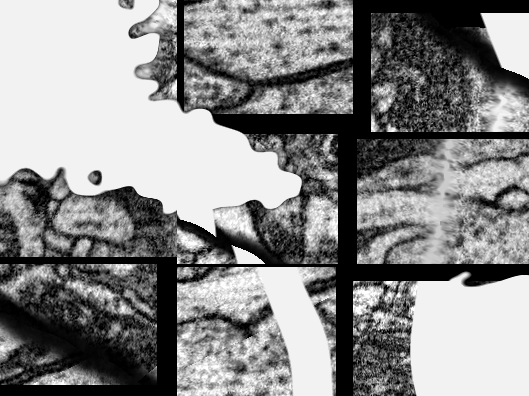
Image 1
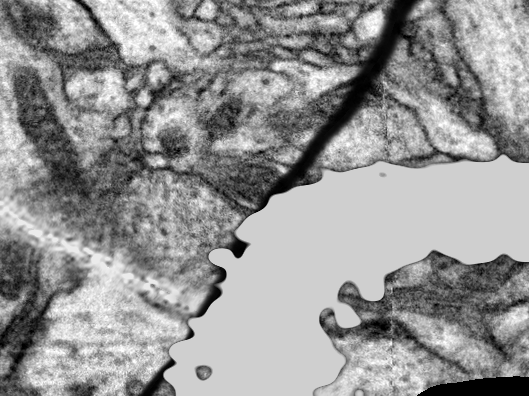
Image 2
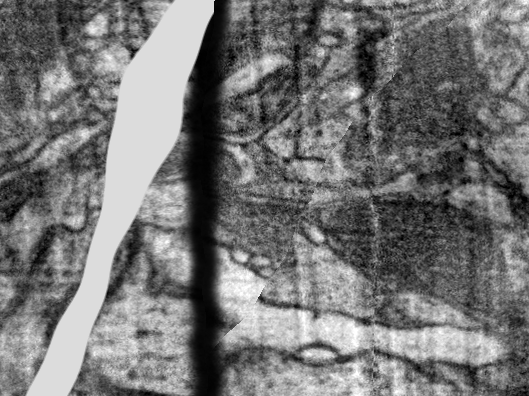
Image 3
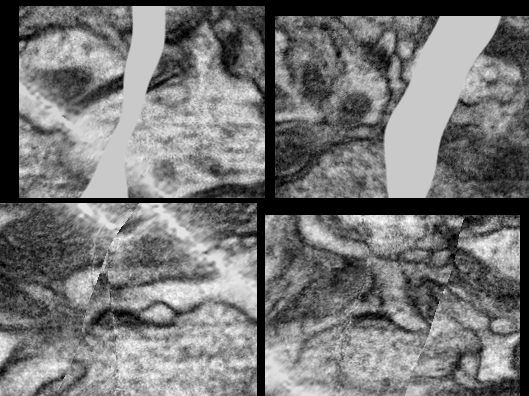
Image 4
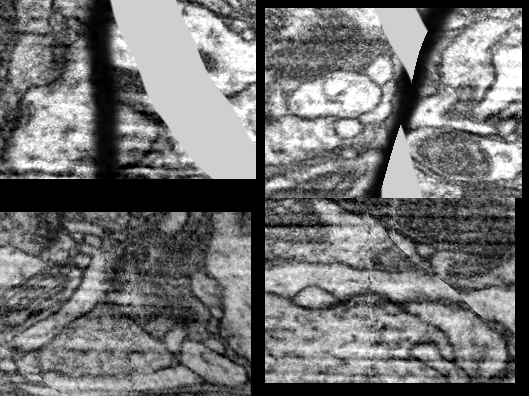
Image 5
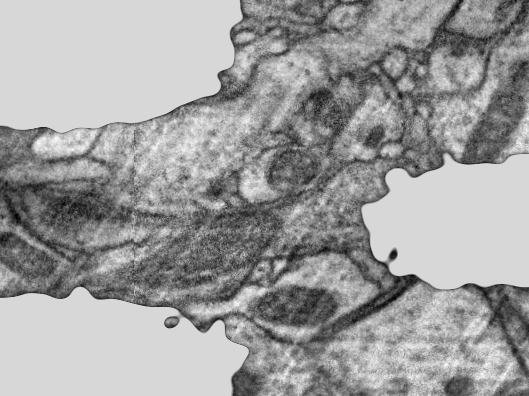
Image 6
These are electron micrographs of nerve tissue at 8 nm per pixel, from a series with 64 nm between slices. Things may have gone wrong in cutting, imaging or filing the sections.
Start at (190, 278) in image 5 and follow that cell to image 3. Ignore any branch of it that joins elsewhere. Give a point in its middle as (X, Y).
(494, 112)

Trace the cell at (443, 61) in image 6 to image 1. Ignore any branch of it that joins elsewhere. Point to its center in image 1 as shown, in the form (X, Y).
(83, 215)

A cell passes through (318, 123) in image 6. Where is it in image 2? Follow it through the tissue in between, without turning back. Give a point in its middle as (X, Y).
(219, 114)

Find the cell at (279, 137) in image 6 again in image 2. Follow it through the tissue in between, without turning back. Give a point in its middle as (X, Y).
(290, 156)

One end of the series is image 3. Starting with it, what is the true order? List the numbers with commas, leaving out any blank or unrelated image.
3, 1, 5, 4, 2, 6

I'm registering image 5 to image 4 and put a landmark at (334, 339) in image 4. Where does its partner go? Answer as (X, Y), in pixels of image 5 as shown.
(139, 331)

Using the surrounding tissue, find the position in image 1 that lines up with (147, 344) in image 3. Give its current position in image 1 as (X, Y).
(319, 16)

